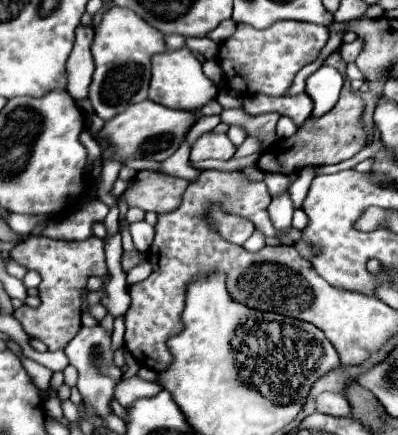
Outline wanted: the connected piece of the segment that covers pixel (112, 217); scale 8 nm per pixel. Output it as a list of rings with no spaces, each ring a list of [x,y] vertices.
[[[114,206],[109,209],[109,212],[103,222],[107,229],[107,235],[105,239],[118,233],[119,231],[119,208],[118,206]]]

